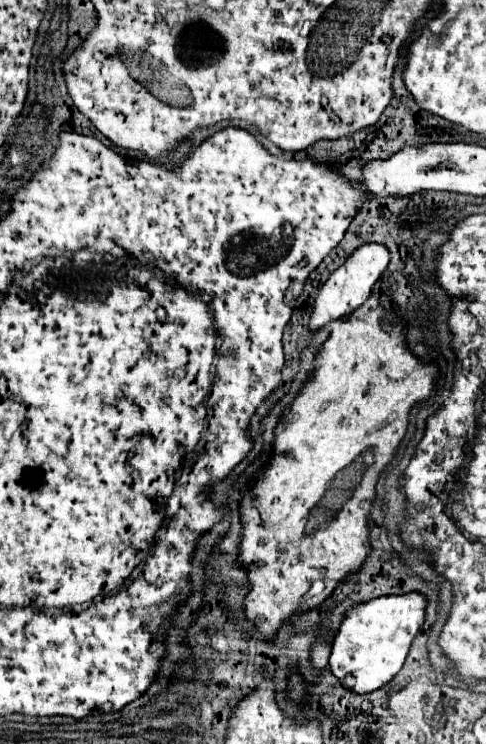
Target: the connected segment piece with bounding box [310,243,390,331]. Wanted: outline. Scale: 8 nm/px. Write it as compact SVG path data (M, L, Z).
M366 243L366 245L358 247L346 259L346 263L328 277L328 281L322 285L320 293L316 295L316 305L314 305L314 311L310 317L310 329L316 331L316 329L324 327L326 323L346 317L352 311L356 311L368 299L372 285L378 281L382 271L388 267L388 261L390 261L390 253L388 253L388 247L382 243Z

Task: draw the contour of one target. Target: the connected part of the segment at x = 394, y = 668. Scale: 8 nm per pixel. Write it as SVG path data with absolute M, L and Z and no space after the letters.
M410 591L404 595L386 595L366 605L358 605L346 613L338 635L332 641L330 671L348 687L348 675L352 675L352 689L356 693L370 693L386 685L406 663L410 645L426 619L426 595Z

